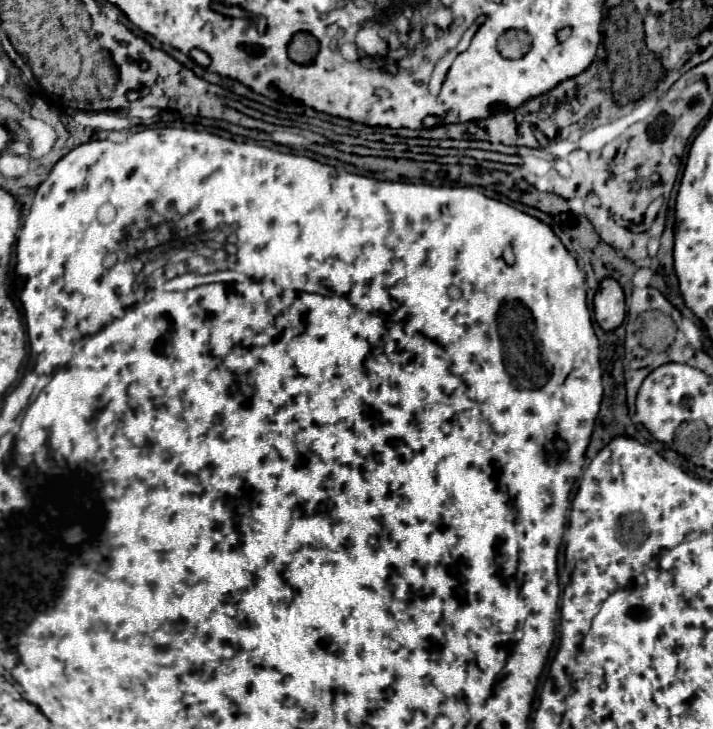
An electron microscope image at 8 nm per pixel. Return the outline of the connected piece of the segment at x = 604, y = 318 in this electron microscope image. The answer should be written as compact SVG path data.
M607 277L599 283L599 291L595 293L593 299L593 311L595 311L595 319L601 325L601 329L611 331L617 329L623 319L625 319L625 295L621 285Z

